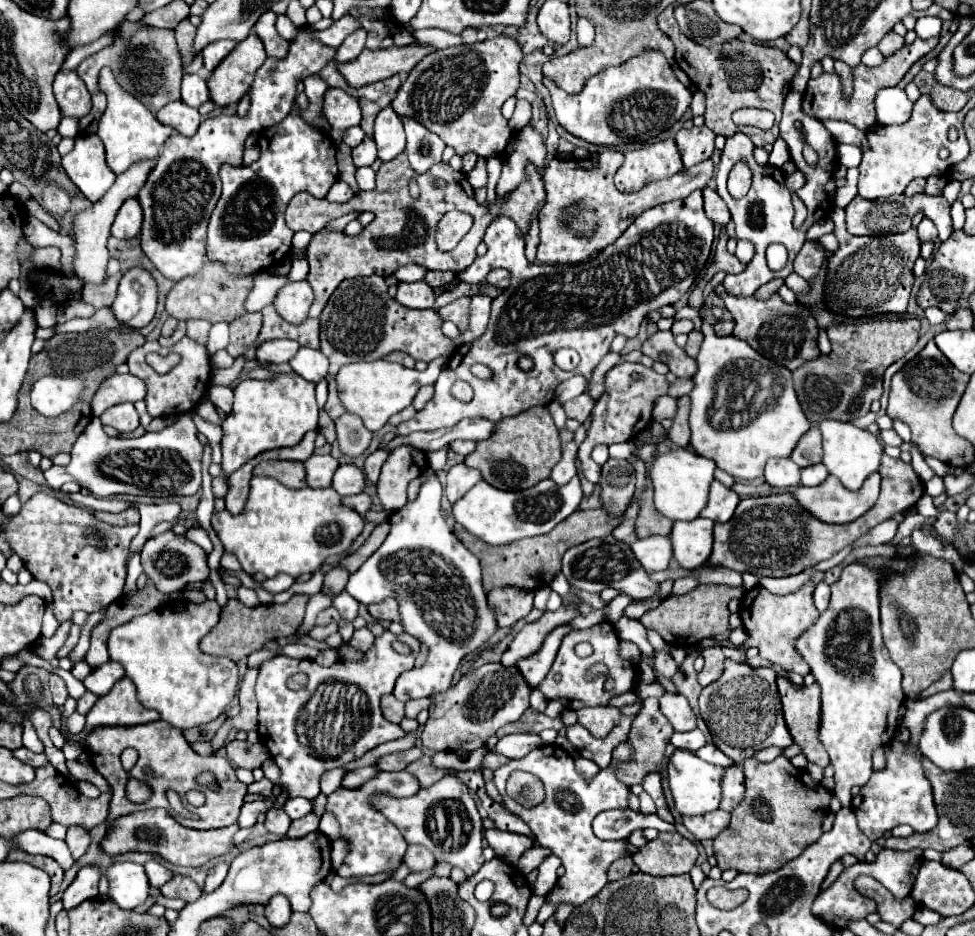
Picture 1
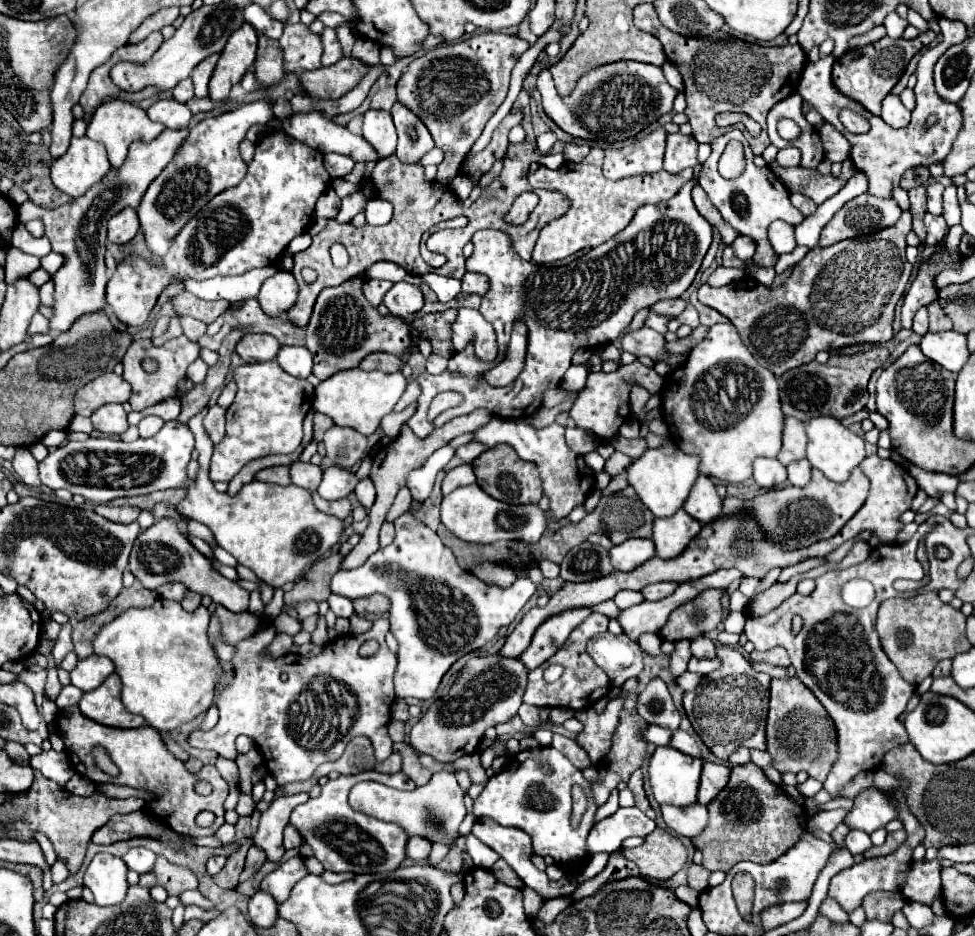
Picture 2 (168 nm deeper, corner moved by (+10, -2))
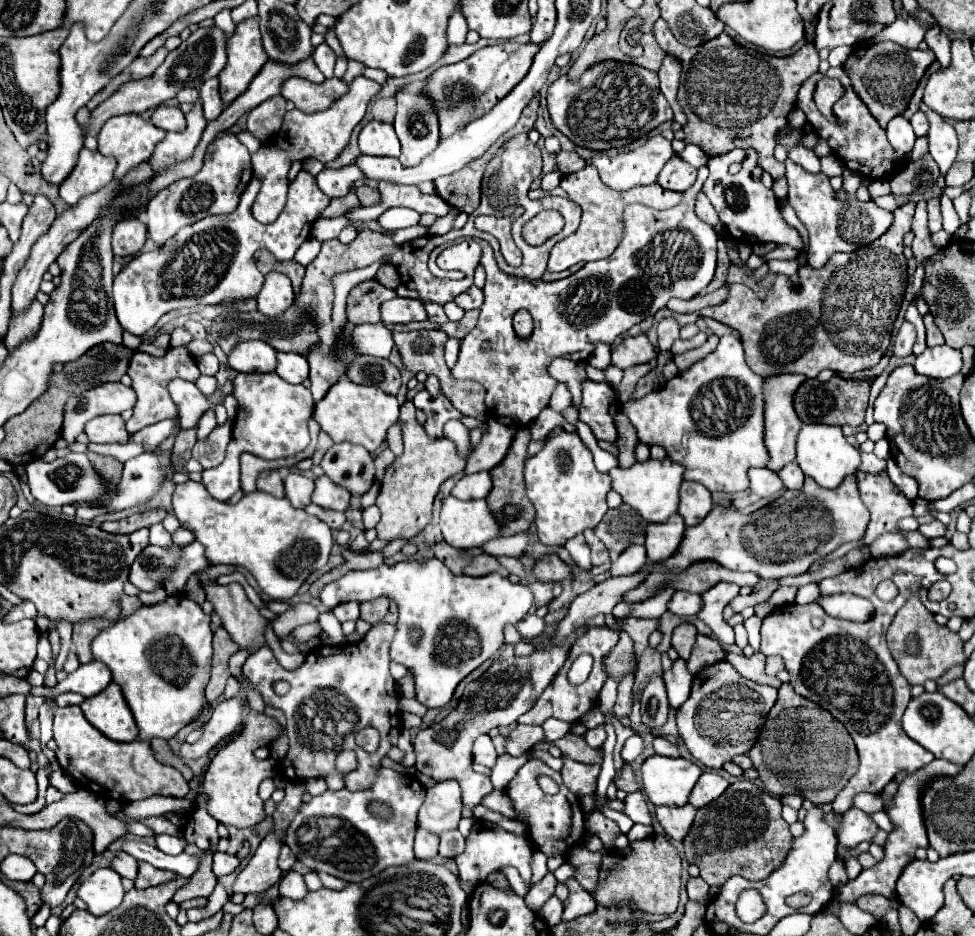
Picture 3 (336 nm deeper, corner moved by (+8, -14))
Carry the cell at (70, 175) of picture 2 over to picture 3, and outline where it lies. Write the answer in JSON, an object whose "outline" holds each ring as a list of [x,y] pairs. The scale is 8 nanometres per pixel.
{"outline":[[[83,148],[79,152],[77,166],[59,186],[59,194],[69,206],[75,206],[83,196],[93,194],[101,186],[109,184],[113,180],[113,172],[115,172],[115,158]]]}

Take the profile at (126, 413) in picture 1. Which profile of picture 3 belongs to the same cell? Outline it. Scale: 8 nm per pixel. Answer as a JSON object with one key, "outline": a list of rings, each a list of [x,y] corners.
{"outline":[[[97,416],[85,428],[89,442],[117,442],[125,444],[131,440],[129,432],[125,430],[125,422],[121,416]]]}

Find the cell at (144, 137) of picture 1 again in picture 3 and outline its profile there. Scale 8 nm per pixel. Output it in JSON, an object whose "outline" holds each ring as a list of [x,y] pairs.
{"outline":[[[123,114],[105,122],[99,132],[99,152],[103,156],[117,158],[115,176],[125,176],[127,170],[149,160],[155,144],[165,138],[167,132],[143,120],[139,114]]]}

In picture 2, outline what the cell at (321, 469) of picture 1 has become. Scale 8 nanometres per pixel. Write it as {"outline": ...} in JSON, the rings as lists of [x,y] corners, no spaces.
{"outline":[[[295,462],[291,466],[291,480],[293,484],[301,486],[301,488],[307,488],[307,490],[317,490],[319,482],[321,482],[321,476],[323,476],[323,470],[321,466],[315,466],[311,462]]]}

